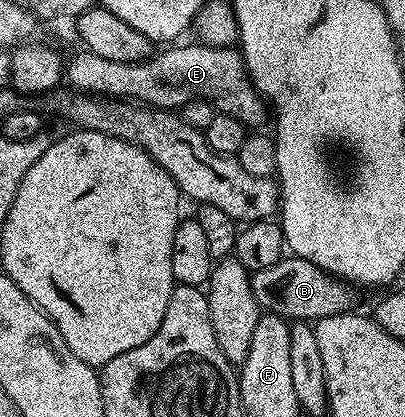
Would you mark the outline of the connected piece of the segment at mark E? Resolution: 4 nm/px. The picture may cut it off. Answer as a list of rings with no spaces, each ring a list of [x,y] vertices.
[[[191,41],[181,45],[170,45],[159,53],[151,54],[149,59],[140,63],[121,63],[120,61],[104,61],[104,57],[96,57],[96,53],[85,49],[78,49],[64,67],[64,79],[75,92],[101,95],[111,99],[133,101],[147,107],[161,107],[163,109],[180,109],[193,99],[206,99],[214,106],[215,112],[236,117],[236,121],[245,123],[247,128],[258,129],[262,122],[268,119],[268,103],[258,94],[254,83],[248,77],[246,66],[242,60],[241,50],[233,46],[208,47],[204,43]]]

